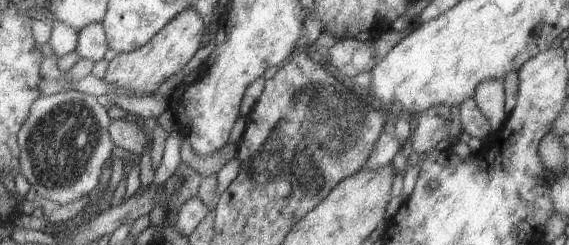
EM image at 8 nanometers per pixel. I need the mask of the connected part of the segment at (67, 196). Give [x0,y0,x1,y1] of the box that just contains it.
[16,90,114,203]

